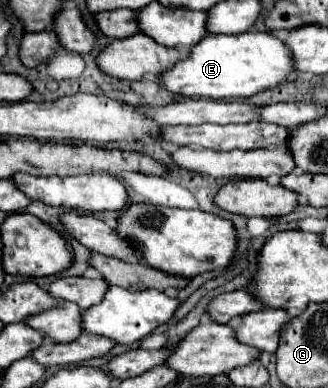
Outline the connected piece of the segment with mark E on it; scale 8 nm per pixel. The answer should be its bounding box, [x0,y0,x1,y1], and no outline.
[161,31,295,99]

